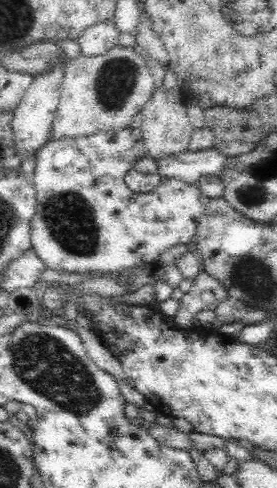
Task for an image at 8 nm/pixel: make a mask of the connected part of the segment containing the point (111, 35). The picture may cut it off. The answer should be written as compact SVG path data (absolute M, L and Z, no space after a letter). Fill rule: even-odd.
M114 17L89 26L77 38L80 48L79 54L95 56L107 52L117 45L119 34L121 34L121 31L119 31L119 25L117 25Z

